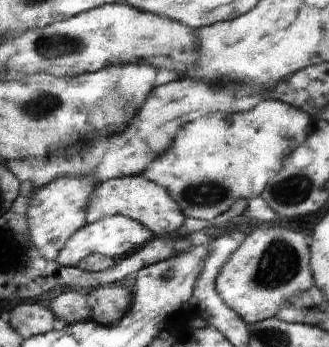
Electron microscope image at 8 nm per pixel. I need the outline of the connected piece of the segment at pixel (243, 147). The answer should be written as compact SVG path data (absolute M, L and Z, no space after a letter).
M262 100L246 112L214 112L178 130L170 150L156 156L142 175L165 187L186 218L210 221L227 212L238 199L250 201L261 196L285 158L306 142L310 128L308 113L279 100Z

